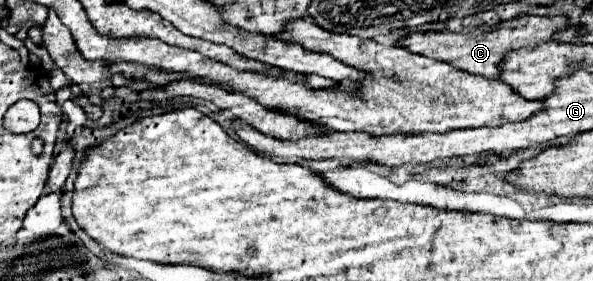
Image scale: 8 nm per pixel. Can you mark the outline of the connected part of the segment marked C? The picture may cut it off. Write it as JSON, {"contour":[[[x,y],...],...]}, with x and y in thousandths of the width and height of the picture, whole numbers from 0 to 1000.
{"contour":[[[879,57],[858,78],[848,78],[825,114],[788,114],[788,121],[771,121],[761,107],[744,107],[744,114],[690,114],[686,128],[673,135],[673,157],[683,164],[686,178],[700,192],[713,192],[720,206],[761,221],[764,242],[774,242],[791,263],[808,263],[815,278],[841,278],[845,270],[845,228],[852,199],[865,178],[889,171],[906,149],[922,149],[936,128],[936,114],[949,114],[960,100],[960,64],[956,57]]]}

